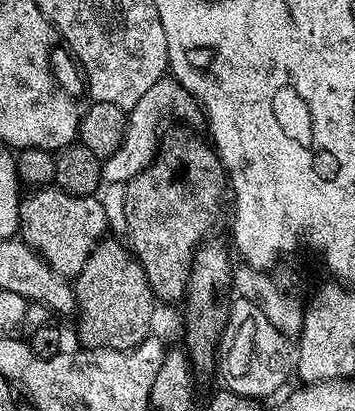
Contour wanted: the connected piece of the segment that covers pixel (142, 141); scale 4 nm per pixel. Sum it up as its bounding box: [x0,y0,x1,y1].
[102,77,201,184]

